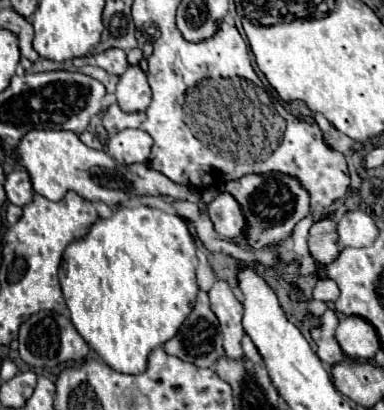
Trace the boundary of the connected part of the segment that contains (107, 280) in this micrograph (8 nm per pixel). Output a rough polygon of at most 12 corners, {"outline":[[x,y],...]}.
{"outline":[[117,207],[63,251],[71,321],[137,375],[197,299],[183,217]]}

